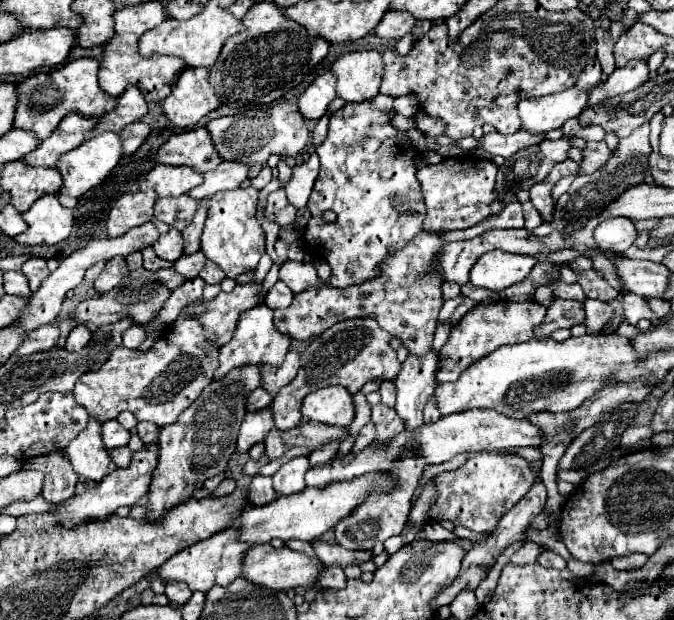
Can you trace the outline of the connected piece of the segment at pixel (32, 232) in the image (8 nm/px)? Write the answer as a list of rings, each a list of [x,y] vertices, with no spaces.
[[[42,196],[28,212],[22,214],[28,230],[22,232],[16,242],[20,244],[58,244],[66,240],[74,226],[74,214],[70,208],[60,206],[58,198]]]

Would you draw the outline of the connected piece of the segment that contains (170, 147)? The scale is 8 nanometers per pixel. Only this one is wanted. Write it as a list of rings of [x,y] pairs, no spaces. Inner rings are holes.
[[[204,126],[170,136],[168,142],[160,146],[156,160],[172,166],[194,166],[200,172],[214,170],[222,164],[220,154],[216,154],[216,146],[212,146],[212,136]]]

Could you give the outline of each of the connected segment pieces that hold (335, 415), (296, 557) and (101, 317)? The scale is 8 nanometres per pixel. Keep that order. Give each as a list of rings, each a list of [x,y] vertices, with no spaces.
[[[328,386],[310,392],[300,410],[304,418],[332,426],[350,426],[354,420],[352,396],[348,390],[344,390],[344,386]]]
[[[260,544],[260,546],[252,546],[248,548],[248,552],[244,554],[242,558],[242,578],[248,580],[248,582],[254,582],[258,586],[264,586],[264,588],[270,588],[270,590],[288,590],[288,588],[296,588],[296,586],[302,586],[302,588],[308,588],[316,582],[320,570],[322,570],[322,562],[318,558],[308,558],[300,552],[294,552],[286,546],[282,548],[274,548],[272,544]]]
[[[138,268],[136,272],[130,272],[110,292],[96,294],[94,298],[82,300],[78,304],[78,308],[68,318],[72,322],[76,322],[76,326],[82,324],[82,326],[96,326],[96,328],[100,328],[104,324],[112,324],[112,322],[118,322],[124,316],[130,316],[136,324],[142,324],[144,326],[144,324],[148,324],[158,314],[158,310],[168,300],[168,296],[170,296],[170,290],[152,272],[148,272],[146,268]]]

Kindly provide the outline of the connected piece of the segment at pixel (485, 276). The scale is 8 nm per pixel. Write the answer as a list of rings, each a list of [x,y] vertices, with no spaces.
[[[502,250],[486,252],[470,270],[470,284],[476,288],[486,288],[492,292],[502,292],[504,288],[522,282],[536,260],[532,256],[518,256]]]

